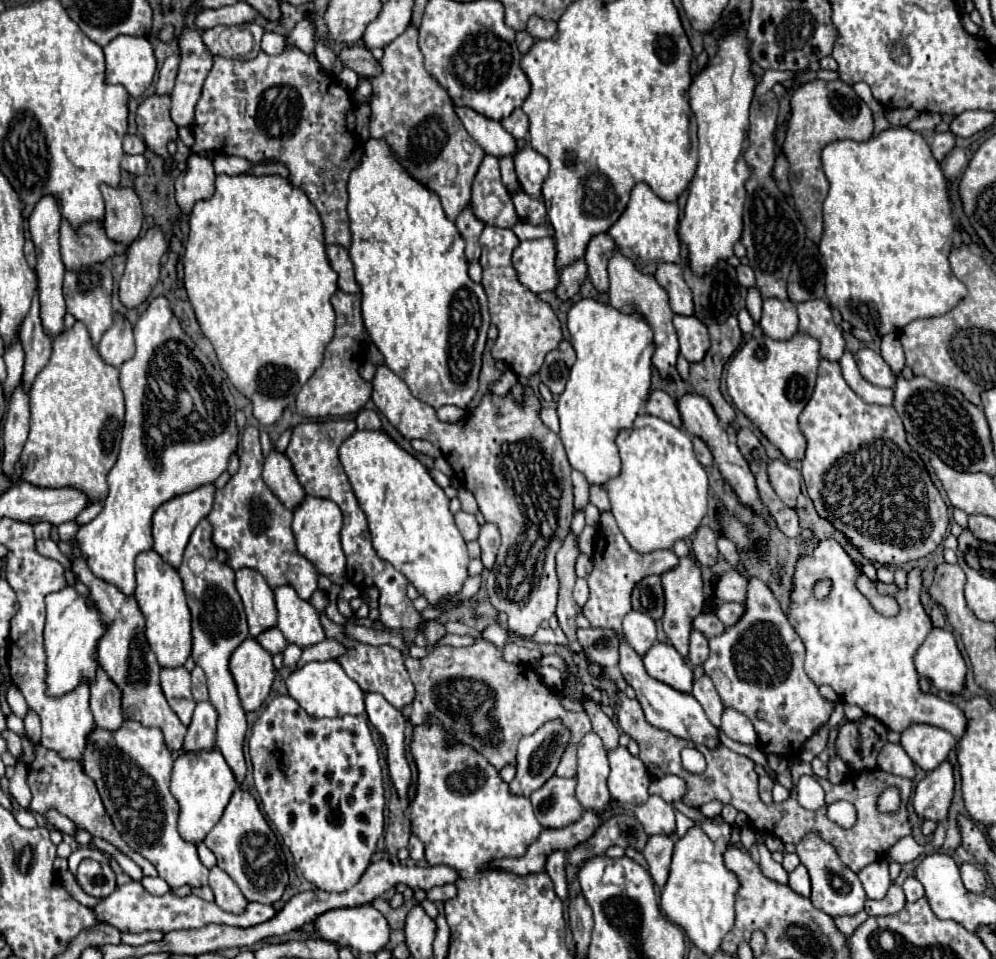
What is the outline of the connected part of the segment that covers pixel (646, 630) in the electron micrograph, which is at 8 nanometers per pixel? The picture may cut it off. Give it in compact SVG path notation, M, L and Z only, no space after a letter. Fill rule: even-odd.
M632 610L630 614L626 614L622 622L622 632L626 642L636 650L638 656L644 656L656 642L656 624L650 616L642 612Z

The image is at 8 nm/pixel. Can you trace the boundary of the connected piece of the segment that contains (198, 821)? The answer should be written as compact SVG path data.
M218 750L178 756L178 760L174 762L174 770L172 770L170 792L180 806L180 814L178 814L180 836L190 844L202 842L206 834L222 818L222 812L236 788L238 788L236 778Z

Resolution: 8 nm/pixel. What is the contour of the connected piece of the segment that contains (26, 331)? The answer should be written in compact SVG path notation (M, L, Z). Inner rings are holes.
M36 296L34 304L20 328L20 342L22 342L24 354L26 354L24 372L22 372L22 388L26 392L32 386L36 374L48 364L50 354L52 354L52 340L44 334L38 310L40 310L40 306L38 306L38 296Z

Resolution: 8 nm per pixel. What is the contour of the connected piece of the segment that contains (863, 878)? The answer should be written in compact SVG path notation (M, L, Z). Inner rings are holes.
M878 860L874 864L868 864L858 876L868 898L874 898L874 900L880 900L882 896L886 896L892 884L892 878L888 872L888 860Z

